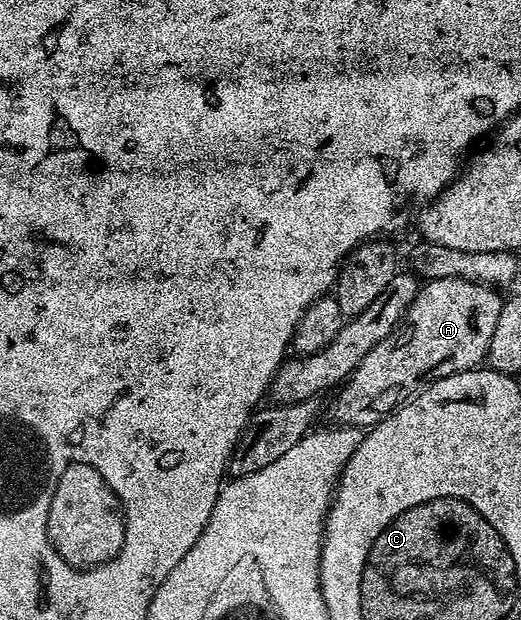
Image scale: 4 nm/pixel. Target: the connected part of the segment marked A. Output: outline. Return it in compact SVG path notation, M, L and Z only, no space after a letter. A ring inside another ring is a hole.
M446 277L444 279L434 279L433 281L425 280L421 284L420 289L416 293L416 297L410 303L407 313L404 315L403 324L395 329L386 339L382 339L382 343L378 343L378 347L370 347L370 351L366 357L362 359L361 363L351 374L348 380L343 382L335 390L336 398L332 401L332 417L337 426L340 427L371 427L378 424L383 417L388 417L390 414L396 412L401 405L406 401L411 401L425 385L430 384L431 381L442 379L446 375L454 375L461 373L467 369L475 369L485 364L488 348L490 347L490 339L494 339L494 327L498 327L498 315L502 311L505 303L503 296L499 297L497 290L491 285L480 285L476 281L470 279L462 279L461 277Z

